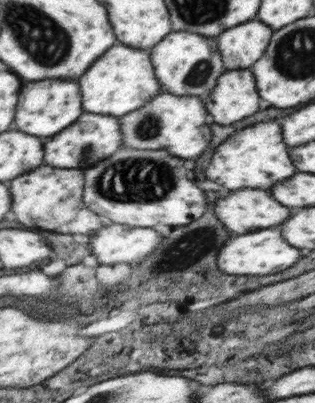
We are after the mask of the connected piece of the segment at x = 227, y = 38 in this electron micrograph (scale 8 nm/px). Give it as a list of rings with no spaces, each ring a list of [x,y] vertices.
[[[249,21],[235,29],[227,29],[217,37],[225,69],[247,69],[255,65],[255,61],[259,61],[265,53],[271,35],[271,27],[261,21]]]

